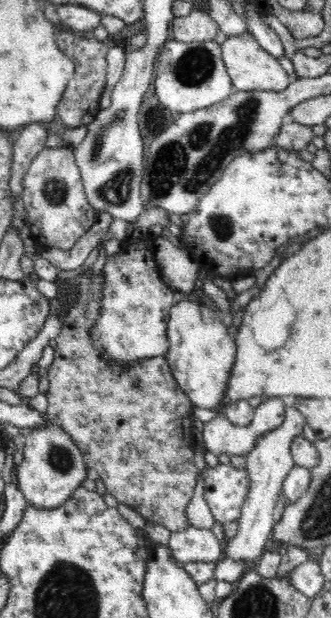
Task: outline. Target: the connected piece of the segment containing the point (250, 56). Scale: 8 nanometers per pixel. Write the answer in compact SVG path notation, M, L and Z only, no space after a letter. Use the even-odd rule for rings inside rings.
M249 31L227 37L220 48L235 91L282 91L291 82L292 78L280 66L279 59L264 51Z

